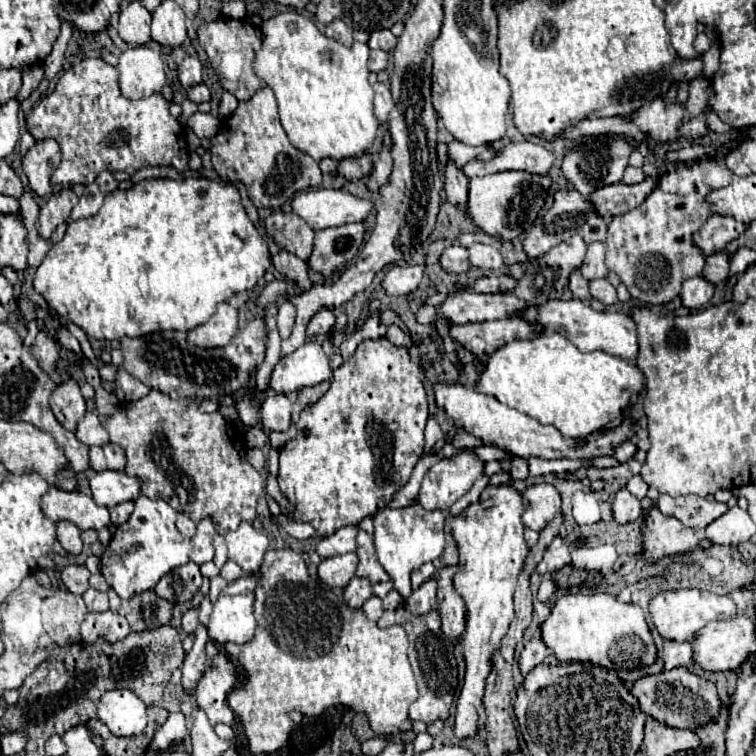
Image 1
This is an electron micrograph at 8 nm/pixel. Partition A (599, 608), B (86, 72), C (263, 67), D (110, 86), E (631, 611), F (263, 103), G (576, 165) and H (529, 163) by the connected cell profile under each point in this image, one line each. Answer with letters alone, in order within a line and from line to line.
A E
B D
C
F
G
H

